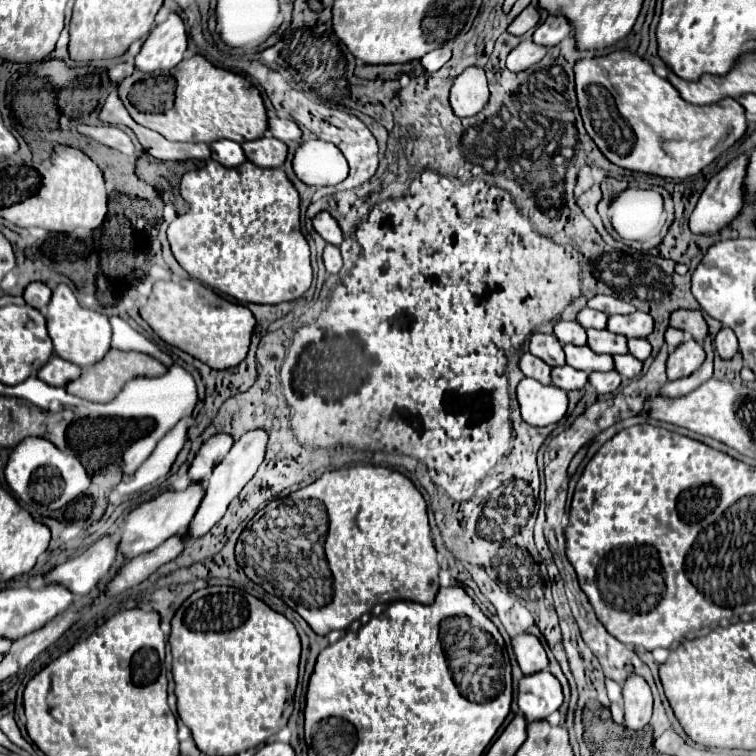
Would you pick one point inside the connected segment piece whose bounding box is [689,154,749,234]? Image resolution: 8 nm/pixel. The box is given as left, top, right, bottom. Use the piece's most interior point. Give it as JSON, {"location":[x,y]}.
{"location":[720,202]}

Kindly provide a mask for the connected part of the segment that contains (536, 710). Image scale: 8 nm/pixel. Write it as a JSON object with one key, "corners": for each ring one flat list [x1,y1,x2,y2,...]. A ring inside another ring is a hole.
{"corners":[[535,672,519,680,517,704,527,722,543,720,563,704,559,680,549,672]]}

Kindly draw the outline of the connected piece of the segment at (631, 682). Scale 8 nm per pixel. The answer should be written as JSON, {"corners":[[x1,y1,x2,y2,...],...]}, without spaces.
{"corners":[[633,674,623,684,623,710,625,710,625,726,629,730,641,730,651,720,653,696,649,684]]}

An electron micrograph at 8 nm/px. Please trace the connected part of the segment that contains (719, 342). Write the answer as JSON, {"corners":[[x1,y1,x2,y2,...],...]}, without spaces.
{"corners":[[721,328,721,332,715,336,715,348,723,360,731,360,737,354,737,338,731,328]]}

